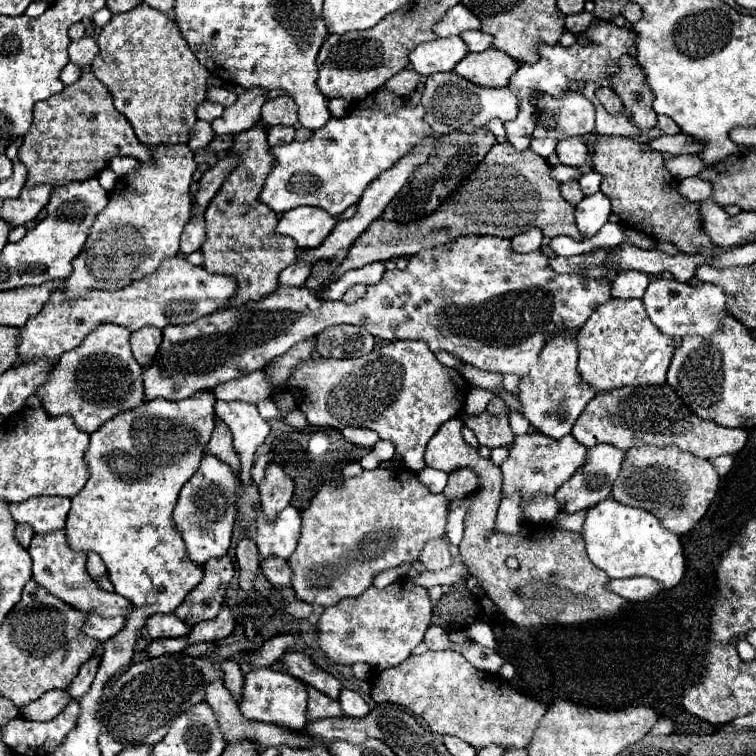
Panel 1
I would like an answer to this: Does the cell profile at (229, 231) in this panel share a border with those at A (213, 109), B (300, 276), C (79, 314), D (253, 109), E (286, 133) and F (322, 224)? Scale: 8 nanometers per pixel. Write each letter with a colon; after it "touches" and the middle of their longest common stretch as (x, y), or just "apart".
A: apart
B: touches (283, 269)
C: touches (227, 276)
D: touches (248, 130)
E: touches (266, 138)
F: touches (285, 234)

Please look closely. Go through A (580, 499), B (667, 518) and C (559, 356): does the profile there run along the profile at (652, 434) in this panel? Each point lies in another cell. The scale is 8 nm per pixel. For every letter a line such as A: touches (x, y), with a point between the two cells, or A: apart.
A: touches (608, 443)
B: touches (672, 445)
C: touches (581, 413)

